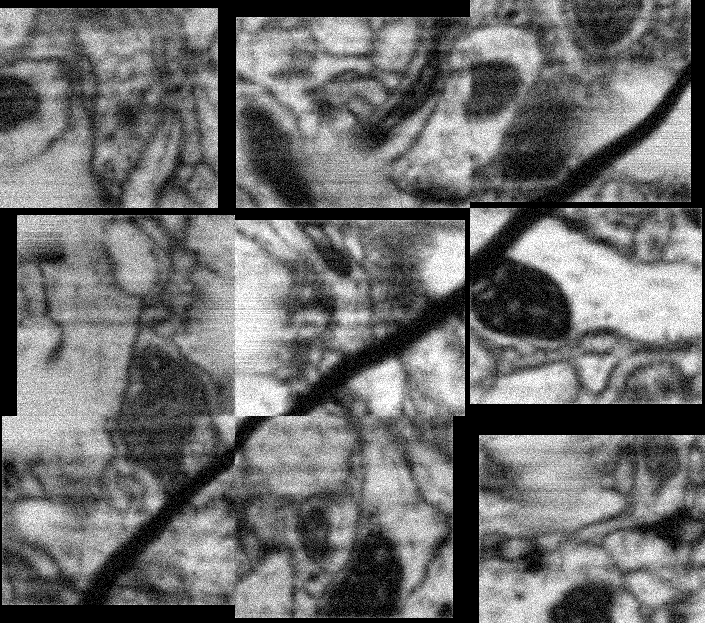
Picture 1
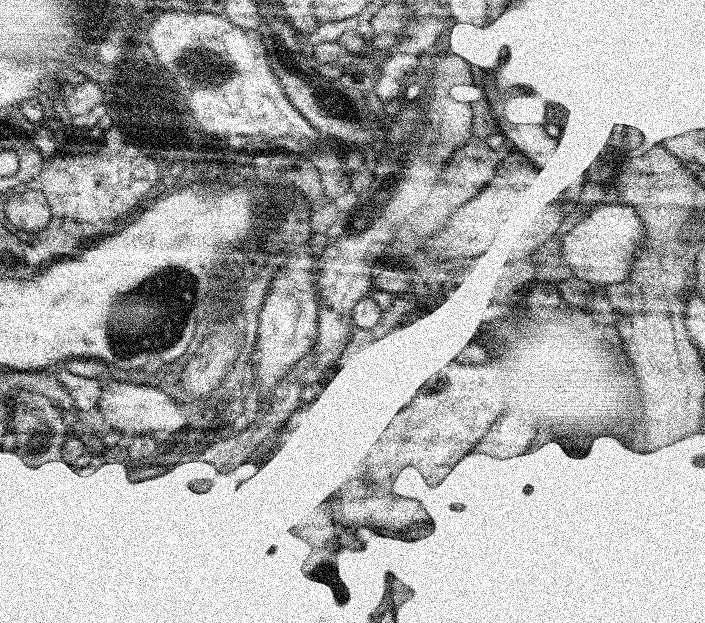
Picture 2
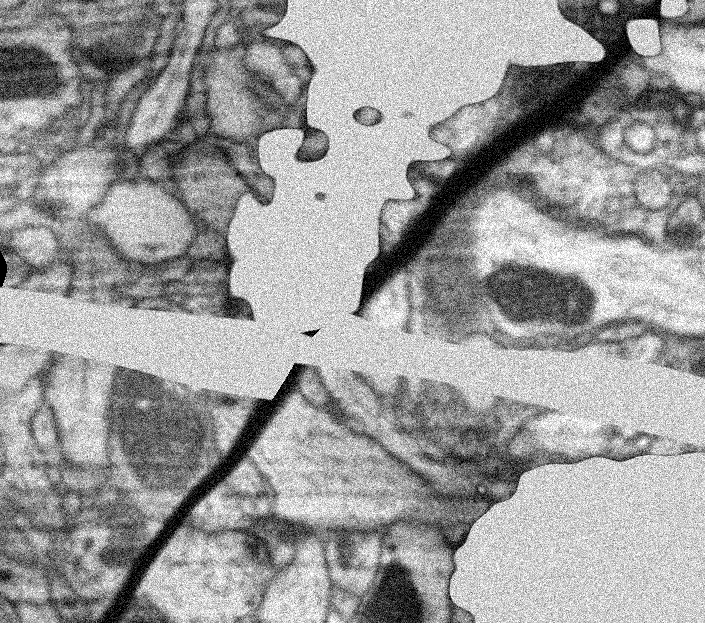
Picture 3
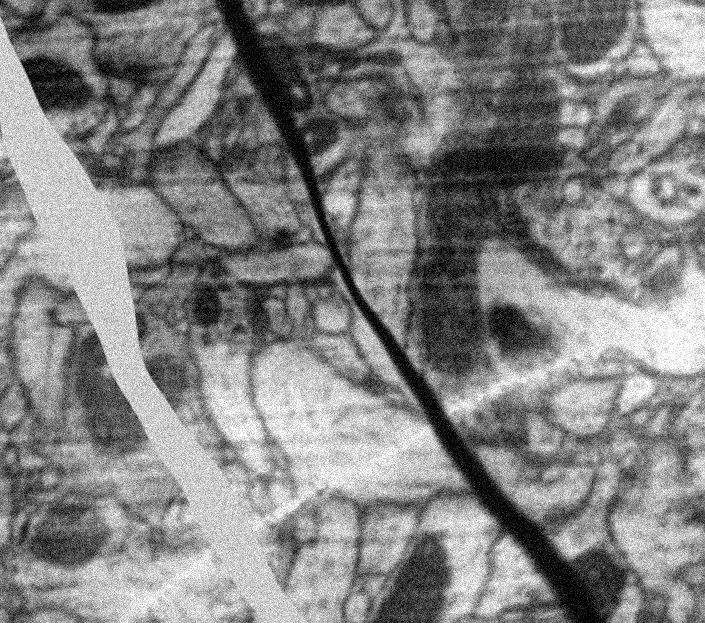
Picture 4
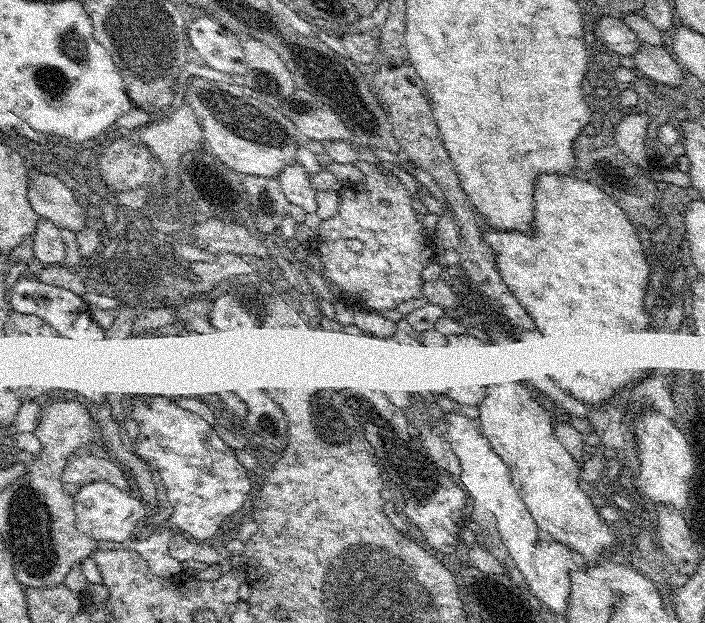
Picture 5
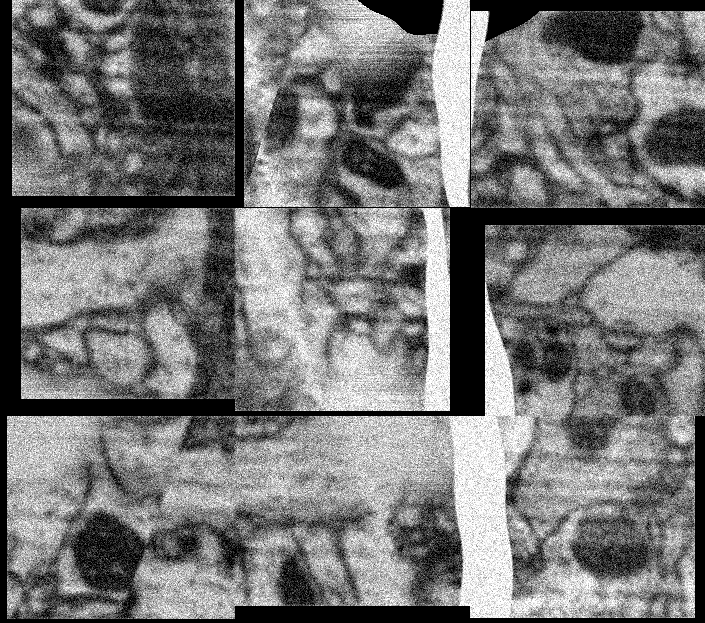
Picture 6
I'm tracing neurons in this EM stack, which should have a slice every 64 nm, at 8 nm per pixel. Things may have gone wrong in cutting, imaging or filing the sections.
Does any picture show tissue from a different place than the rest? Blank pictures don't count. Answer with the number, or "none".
5

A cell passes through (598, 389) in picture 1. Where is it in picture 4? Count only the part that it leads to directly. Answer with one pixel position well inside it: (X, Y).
(634, 390)

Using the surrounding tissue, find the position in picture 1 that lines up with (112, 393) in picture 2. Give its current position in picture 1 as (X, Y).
(570, 372)

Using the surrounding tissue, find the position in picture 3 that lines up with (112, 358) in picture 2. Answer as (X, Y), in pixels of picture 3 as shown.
(595, 325)

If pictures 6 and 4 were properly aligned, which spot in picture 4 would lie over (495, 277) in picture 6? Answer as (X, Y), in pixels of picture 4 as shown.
(254, 218)

